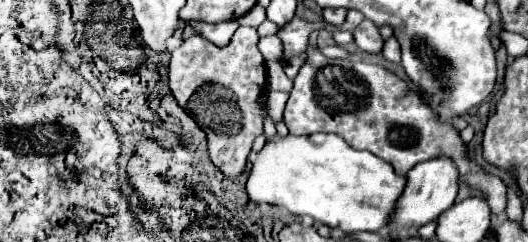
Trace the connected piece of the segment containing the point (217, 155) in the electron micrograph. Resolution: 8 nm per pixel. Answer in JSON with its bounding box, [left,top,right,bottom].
[169,26,265,178]

